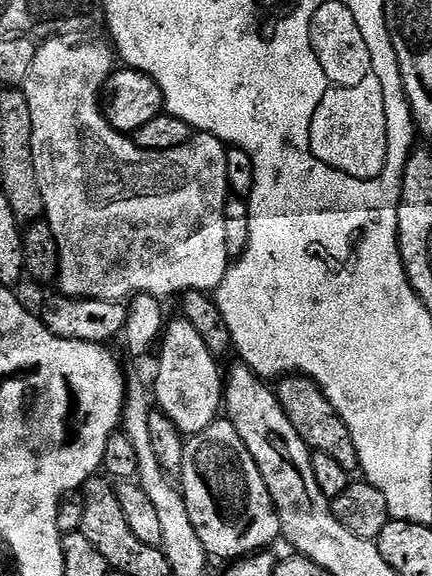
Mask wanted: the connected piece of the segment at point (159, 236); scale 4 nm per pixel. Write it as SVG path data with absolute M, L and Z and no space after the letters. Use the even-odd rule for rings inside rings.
M47 39L40 42L35 49L33 65L29 65L29 77L25 77L22 91L29 101L29 117L33 117L33 133L31 134L31 148L33 149L33 169L37 173L37 185L41 189L43 198L43 213L46 223L53 229L55 244L59 250L59 274L57 284L64 296L69 299L96 299L97 301L117 302L130 301L137 295L182 296L188 291L214 292L221 285L229 266L229 256L226 251L223 234L225 233L225 205L229 196L227 185L227 153L228 148L215 135L196 134L185 145L168 151L143 151L136 147L134 138L112 129L109 121L103 115L101 106L101 92L112 71L117 67L117 55L110 46L95 39L92 43L74 43L71 39ZM150 163L159 163L159 172L143 179L139 183L139 171L146 169ZM211 231L215 243L195 243L199 235Z

